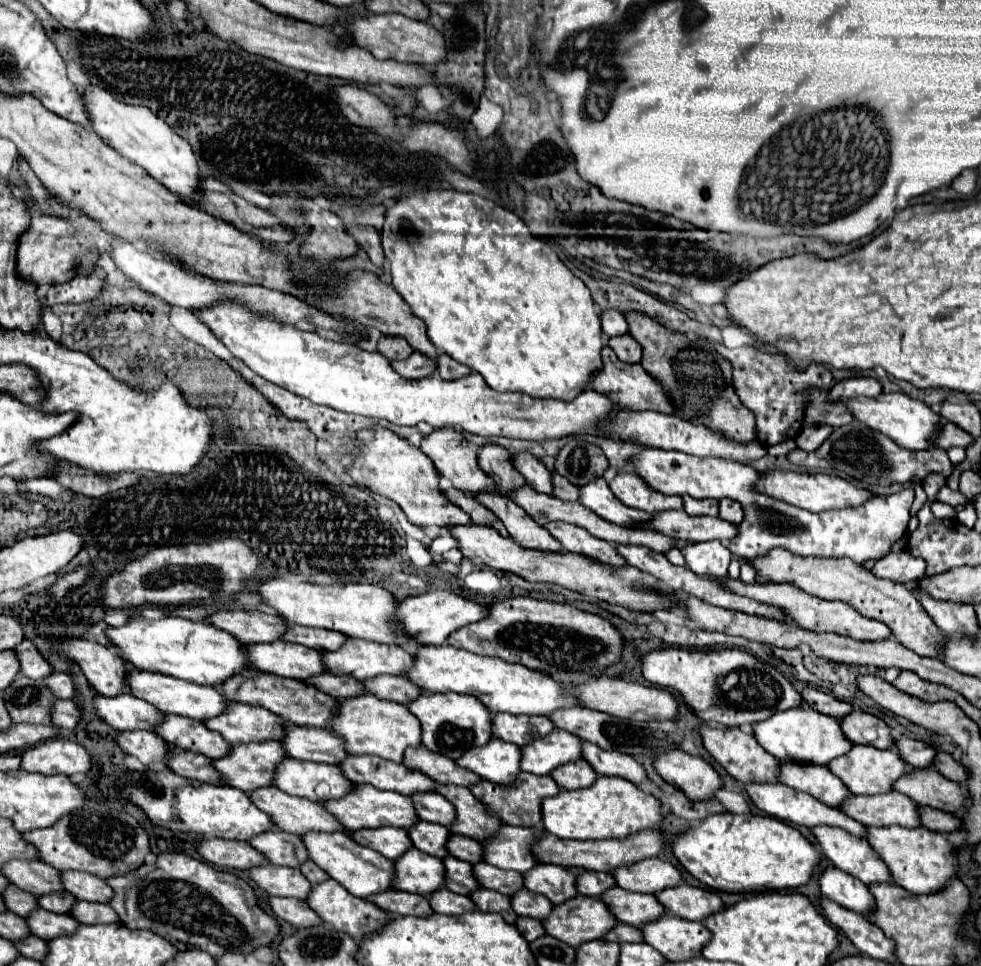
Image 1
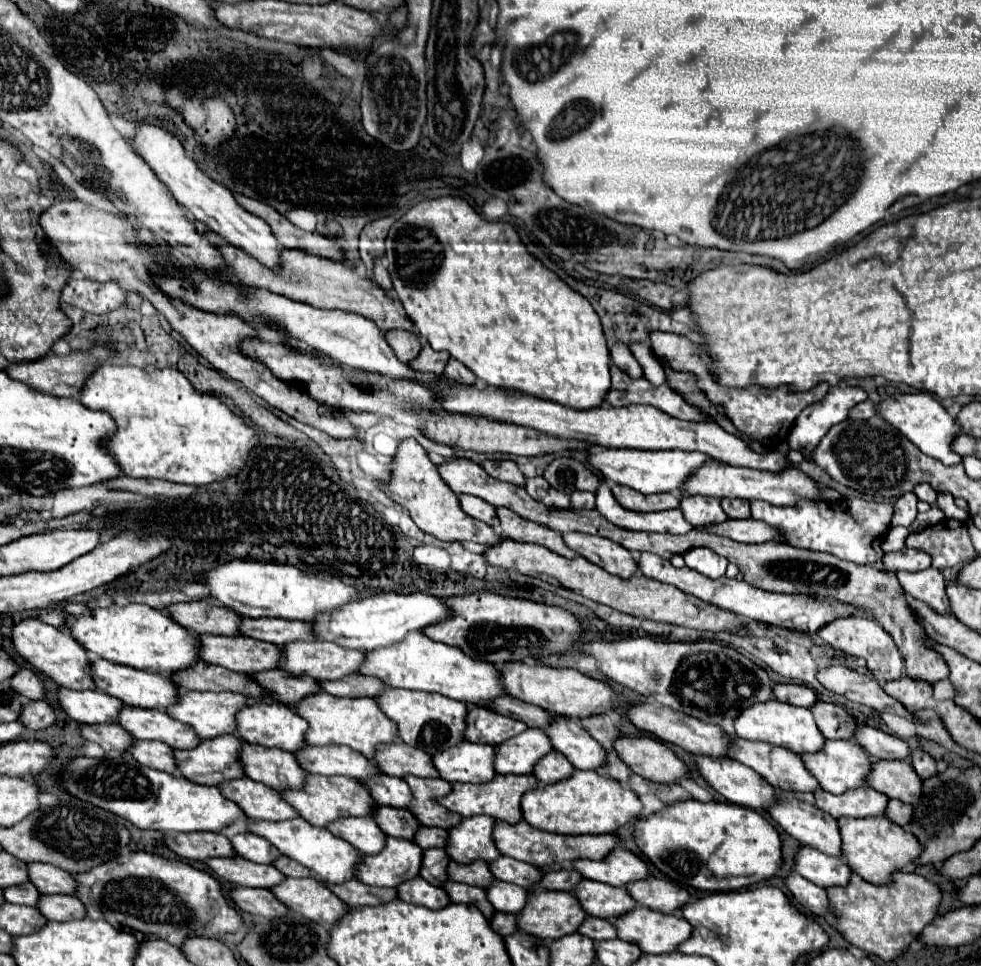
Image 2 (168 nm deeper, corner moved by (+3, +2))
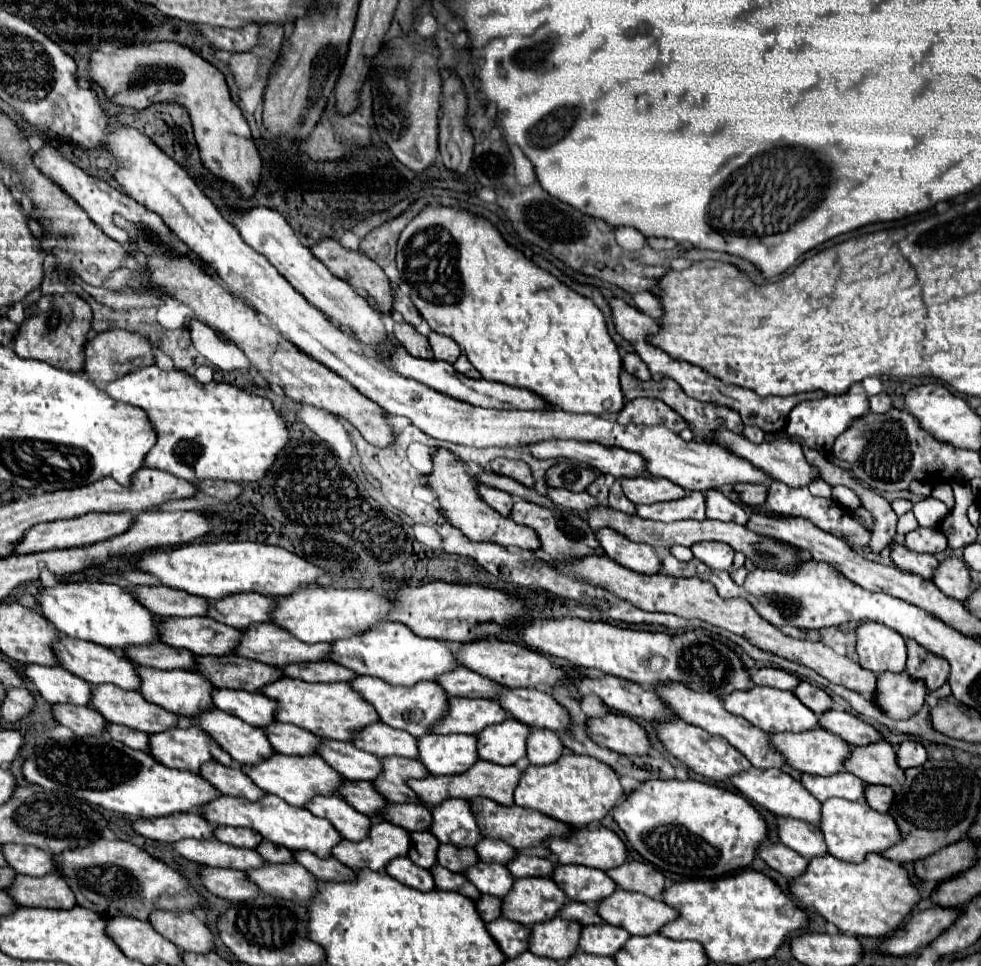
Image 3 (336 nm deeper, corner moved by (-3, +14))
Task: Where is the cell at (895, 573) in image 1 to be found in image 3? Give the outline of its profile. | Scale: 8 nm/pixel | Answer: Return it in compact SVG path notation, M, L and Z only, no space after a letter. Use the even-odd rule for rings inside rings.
M917 527L915 531L905 535L905 547L917 553L943 553L947 549L947 537L939 529L923 529Z

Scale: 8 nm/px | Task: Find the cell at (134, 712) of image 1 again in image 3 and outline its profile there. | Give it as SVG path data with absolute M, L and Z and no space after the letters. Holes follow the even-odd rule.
M23 665L25 679L41 693L49 703L73 703L73 705L91 705L93 685L71 675L63 667L45 667L45 665Z

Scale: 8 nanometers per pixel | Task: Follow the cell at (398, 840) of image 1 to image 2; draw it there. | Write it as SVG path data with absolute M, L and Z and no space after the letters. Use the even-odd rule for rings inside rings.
M347 817L347 819L339 819L327 825L327 829L349 841L355 849L359 849L363 855L373 855L379 853L385 847L385 833L381 833L381 829L377 829L377 823L373 821L373 817Z

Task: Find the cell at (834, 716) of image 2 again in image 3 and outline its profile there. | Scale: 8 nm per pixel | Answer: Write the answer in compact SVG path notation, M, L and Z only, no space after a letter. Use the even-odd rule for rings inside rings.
M801 681L801 683L795 687L793 693L795 693L795 697L799 697L799 701L801 701L805 707L809 707L815 715L819 715L819 713L823 713L825 709L831 707L829 695L827 695L823 689L819 689L817 685L811 685L809 681Z

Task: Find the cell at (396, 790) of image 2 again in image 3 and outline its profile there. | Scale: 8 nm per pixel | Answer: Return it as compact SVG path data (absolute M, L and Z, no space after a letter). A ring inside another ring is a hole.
M323 739L323 747L319 745L319 753L323 761L329 761L337 773L345 779L365 779L373 781L381 773L381 761L365 751L359 751L349 741L327 741Z

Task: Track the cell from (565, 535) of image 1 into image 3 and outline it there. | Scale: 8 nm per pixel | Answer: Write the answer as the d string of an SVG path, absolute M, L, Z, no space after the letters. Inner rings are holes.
M603 527L597 531L597 541L605 549L607 557L611 557L615 563L619 563L627 569L633 569L633 571L645 573L645 575L661 571L661 559L657 557L657 553L651 545L633 543L609 527Z

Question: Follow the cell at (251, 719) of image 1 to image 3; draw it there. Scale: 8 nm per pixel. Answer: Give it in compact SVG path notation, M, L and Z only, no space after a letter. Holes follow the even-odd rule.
M137 665L137 669L139 669L139 681L143 681L143 685L139 687L139 693L143 697L147 697L149 703L155 703L155 705L163 707L165 711L171 711L171 713L183 715L183 717L195 717L197 713L203 713L213 707L211 689L215 689L215 687L209 681L205 681L205 677L201 677L199 673L183 671L183 669L159 671L159 669L139 667L139 665Z

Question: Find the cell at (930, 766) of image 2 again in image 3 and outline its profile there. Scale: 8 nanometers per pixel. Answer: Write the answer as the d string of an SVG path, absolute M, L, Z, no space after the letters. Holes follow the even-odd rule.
M903 741L897 747L897 759L901 769L909 769L909 767L919 767L927 761L927 751L921 743L917 741Z

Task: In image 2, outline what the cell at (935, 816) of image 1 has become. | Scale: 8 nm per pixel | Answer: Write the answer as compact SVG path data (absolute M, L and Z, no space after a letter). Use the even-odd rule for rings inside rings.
M891 799L889 805L887 805L887 819L891 819L893 823L905 827L909 821L913 821L913 805Z

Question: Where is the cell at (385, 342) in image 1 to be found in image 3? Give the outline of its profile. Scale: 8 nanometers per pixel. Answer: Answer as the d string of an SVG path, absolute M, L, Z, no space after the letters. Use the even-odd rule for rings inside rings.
M395 323L393 335L405 347L405 351L409 355L419 357L419 359L433 359L433 353L431 353L427 337L417 333L409 323Z

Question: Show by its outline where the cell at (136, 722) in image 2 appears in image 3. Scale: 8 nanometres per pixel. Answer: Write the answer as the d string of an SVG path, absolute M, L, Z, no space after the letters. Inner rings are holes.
M95 685L91 705L109 723L139 729L143 733L159 733L177 723L177 715L147 703L139 691L125 691L115 685Z

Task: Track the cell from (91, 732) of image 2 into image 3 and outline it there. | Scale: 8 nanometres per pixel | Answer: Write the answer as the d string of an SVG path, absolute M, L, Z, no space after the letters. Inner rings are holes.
M51 705L53 711L53 719L63 725L69 727L75 735L83 737L83 735L97 735L103 733L105 727L105 719L99 717L99 713L95 713L93 707L77 707L77 705Z

